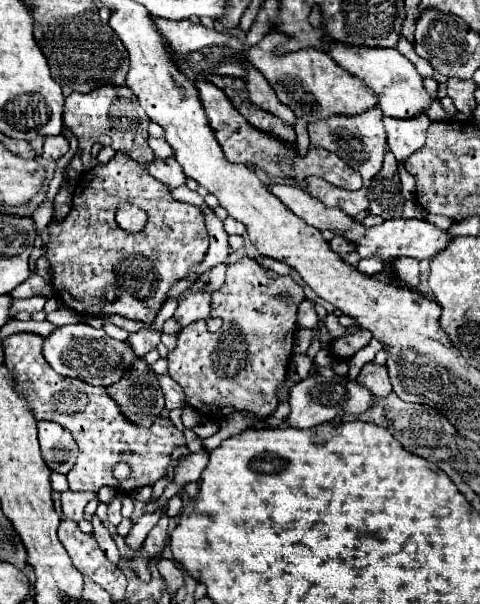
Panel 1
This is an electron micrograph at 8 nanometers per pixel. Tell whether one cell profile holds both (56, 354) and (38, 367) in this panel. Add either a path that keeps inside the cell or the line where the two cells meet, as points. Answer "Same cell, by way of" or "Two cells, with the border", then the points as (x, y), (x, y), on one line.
Two cells, with the border (44, 338), (42, 342), (43, 357), (59, 375), (80, 379), (89, 385), (106, 388)

